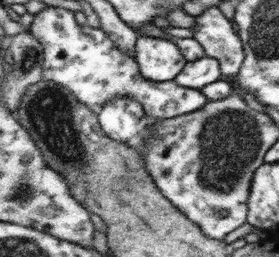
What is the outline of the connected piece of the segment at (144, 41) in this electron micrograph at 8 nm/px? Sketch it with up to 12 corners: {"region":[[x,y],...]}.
{"region":[[138,35],[140,75],[173,81],[187,63],[176,44]]}

